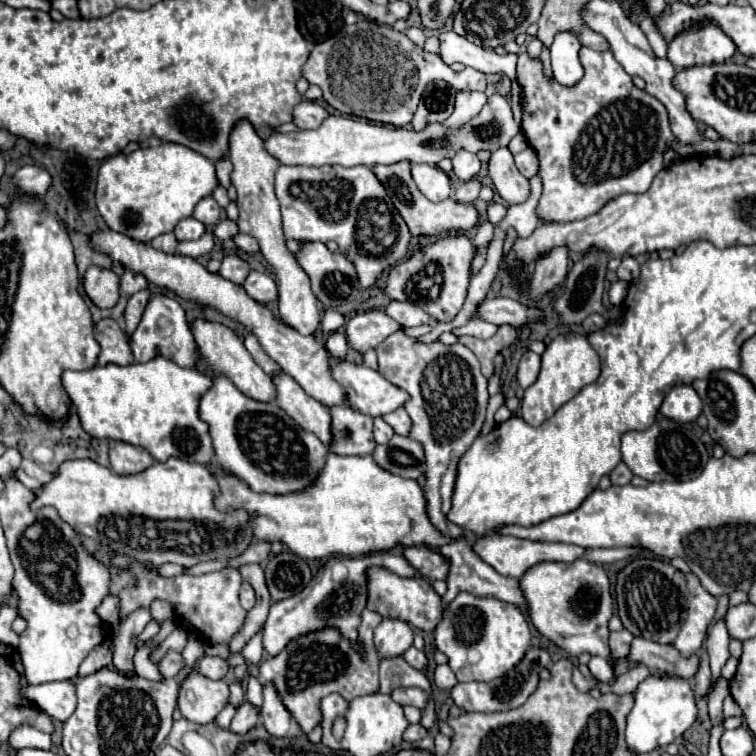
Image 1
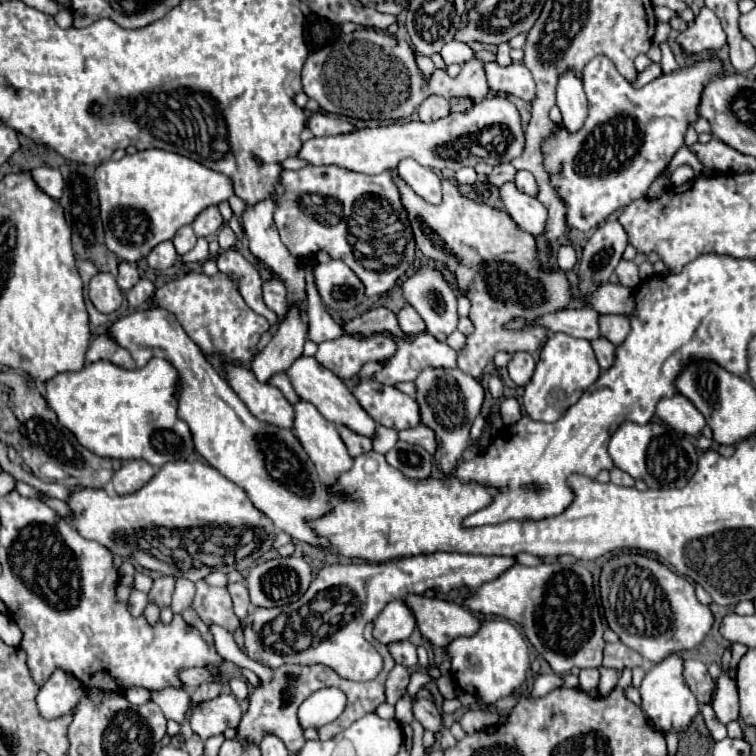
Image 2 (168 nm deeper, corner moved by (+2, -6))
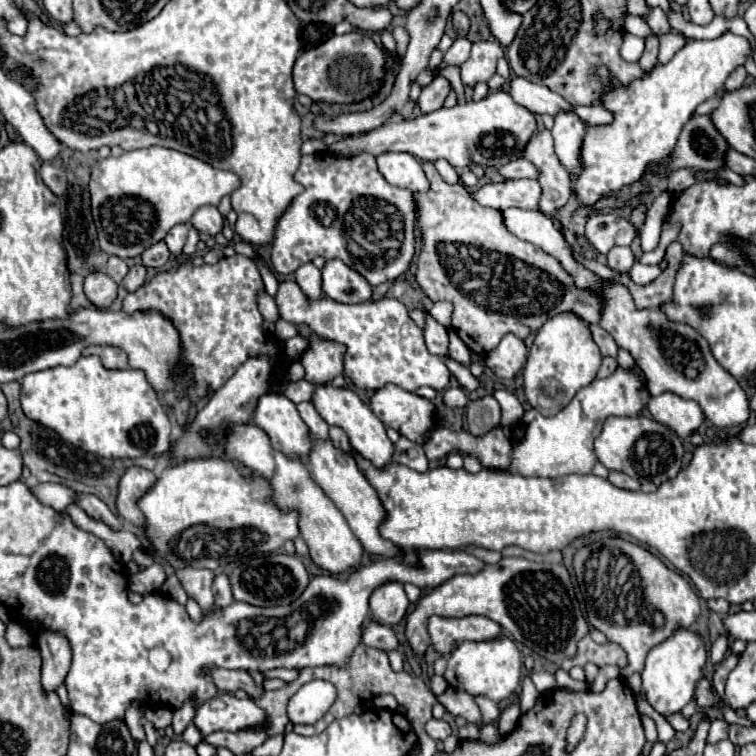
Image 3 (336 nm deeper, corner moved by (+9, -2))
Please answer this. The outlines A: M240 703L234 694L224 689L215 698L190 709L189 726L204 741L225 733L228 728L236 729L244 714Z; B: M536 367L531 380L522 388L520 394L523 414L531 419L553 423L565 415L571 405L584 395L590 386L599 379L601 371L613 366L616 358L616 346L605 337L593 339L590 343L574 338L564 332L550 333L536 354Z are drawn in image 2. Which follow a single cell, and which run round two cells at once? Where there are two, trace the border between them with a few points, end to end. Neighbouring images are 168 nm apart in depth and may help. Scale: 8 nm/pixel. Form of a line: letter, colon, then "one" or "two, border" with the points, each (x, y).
A: one
B: two, border (590, 343), (597, 363), (602, 370)

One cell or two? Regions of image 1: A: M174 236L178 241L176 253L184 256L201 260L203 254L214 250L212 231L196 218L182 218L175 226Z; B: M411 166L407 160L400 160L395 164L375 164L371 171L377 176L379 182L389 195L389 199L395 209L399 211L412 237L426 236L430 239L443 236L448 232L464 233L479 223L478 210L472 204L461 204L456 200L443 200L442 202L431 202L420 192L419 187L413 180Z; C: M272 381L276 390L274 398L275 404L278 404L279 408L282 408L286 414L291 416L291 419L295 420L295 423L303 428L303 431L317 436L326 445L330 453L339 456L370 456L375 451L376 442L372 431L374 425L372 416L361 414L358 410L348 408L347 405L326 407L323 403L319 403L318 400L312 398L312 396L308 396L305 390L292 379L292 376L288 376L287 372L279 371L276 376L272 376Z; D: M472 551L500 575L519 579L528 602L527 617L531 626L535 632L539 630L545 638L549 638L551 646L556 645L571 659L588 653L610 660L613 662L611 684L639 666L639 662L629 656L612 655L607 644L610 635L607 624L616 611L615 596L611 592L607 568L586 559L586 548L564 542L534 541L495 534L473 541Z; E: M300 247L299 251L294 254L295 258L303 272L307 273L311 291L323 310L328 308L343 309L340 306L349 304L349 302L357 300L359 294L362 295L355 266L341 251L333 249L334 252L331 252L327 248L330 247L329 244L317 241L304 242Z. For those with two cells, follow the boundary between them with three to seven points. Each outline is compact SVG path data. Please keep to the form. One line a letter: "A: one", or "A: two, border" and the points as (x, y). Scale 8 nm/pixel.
A: two, border (207, 228), (197, 239), (178, 242)
B: one
C: two, border (328, 407), (330, 441), (327, 445)
D: two, border (585, 557), (579, 557), (570, 562), (540, 561), (529, 567), (519, 579)
E: one

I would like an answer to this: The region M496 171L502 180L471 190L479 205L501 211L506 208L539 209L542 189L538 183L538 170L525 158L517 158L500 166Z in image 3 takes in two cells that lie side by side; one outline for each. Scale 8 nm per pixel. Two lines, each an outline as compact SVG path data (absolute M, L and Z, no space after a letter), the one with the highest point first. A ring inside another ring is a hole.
M517 158L500 166L496 171L501 175L502 179L515 178L534 178L537 179L538 170L532 162L525 158Z
M534 178L502 179L471 190L475 202L498 211L511 207L539 209L541 193L541 186Z

